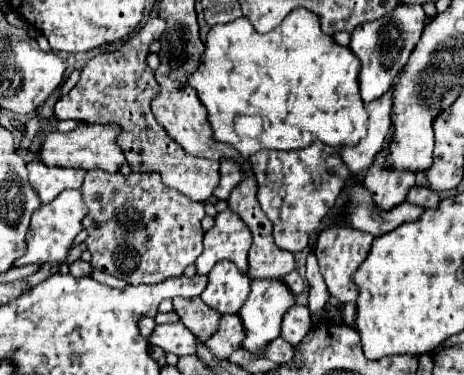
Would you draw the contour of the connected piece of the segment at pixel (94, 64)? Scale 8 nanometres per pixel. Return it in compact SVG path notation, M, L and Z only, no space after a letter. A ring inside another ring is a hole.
M149 18L131 38L127 38L117 50L95 56L81 70L79 82L75 88L57 100L55 116L59 120L75 120L87 124L117 124L121 134L117 144L121 146L125 160L133 172L157 172L163 178L163 184L185 194L191 200L205 202L215 184L219 184L219 162L195 158L187 154L175 140L163 132L163 126L157 124L151 102L159 94L159 84L153 76L153 70L147 66L149 44L157 40L165 30L165 20Z

